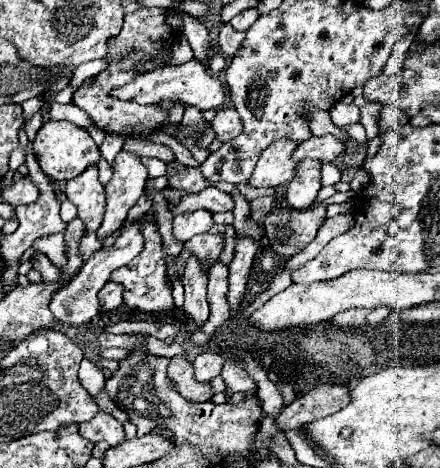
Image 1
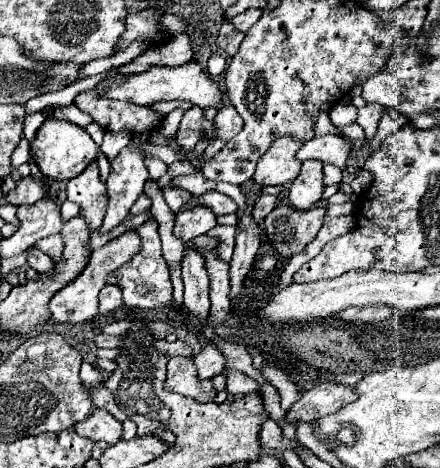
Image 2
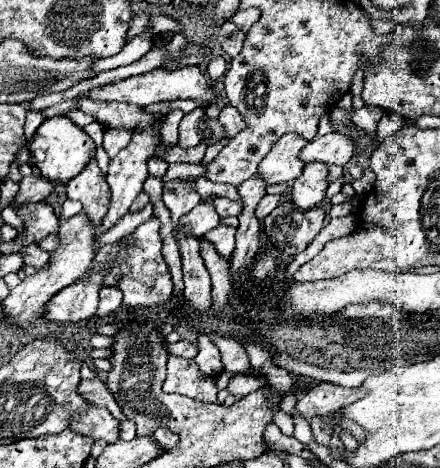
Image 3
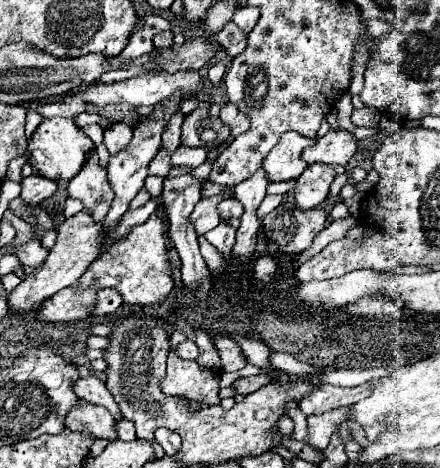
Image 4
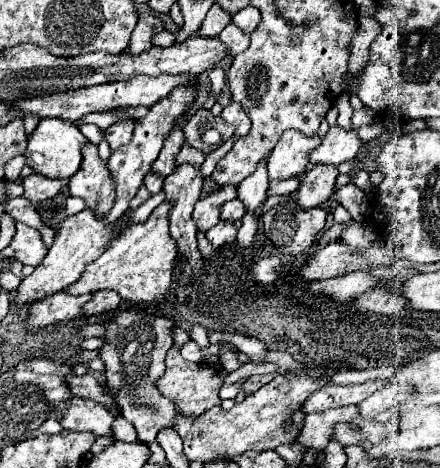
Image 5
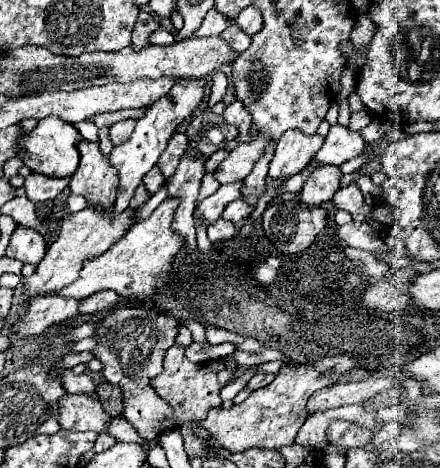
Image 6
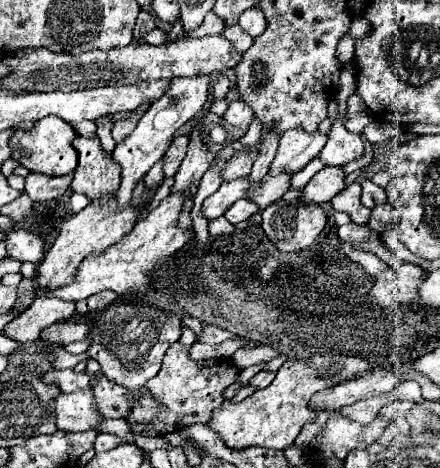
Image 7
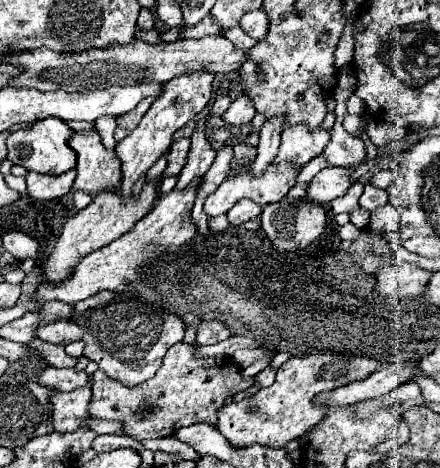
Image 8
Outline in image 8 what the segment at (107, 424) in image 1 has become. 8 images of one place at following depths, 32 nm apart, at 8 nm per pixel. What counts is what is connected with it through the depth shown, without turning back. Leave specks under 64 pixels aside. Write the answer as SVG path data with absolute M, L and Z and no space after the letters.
M90 386L76 388L72 392L56 392L50 398L50 402L54 404L54 428L58 432L76 432L80 428L88 428L88 420L92 420L88 412L90 398Z

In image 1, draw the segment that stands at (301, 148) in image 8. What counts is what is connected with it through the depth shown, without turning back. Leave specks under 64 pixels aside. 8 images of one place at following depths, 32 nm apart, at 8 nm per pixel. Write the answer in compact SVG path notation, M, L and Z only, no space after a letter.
M286 138L270 144L262 152L254 168L254 174L248 178L248 184L250 186L270 186L270 188L286 184L294 176L296 162L290 156L296 146L298 146L296 142L286 140Z

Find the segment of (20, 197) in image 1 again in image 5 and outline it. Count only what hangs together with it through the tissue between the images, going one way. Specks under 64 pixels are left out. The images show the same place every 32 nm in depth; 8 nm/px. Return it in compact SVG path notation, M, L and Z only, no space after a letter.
M32 174L22 180L22 186L24 186L22 196L26 200L30 200L32 204L38 204L46 198L54 198L58 194L58 190L62 188L62 180L52 180L42 174Z

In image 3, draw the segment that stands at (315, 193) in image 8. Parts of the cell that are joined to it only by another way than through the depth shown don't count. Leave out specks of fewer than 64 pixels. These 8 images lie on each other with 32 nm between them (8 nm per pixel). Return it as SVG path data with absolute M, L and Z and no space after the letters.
M308 162L302 174L292 184L292 204L300 210L310 210L324 200L328 188L328 170L322 162Z

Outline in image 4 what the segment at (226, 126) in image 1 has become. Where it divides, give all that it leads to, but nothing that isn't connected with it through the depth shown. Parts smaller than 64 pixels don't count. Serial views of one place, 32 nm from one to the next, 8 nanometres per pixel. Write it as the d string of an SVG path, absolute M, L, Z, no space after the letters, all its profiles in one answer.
M226 104L220 110L220 120L224 126L230 128L230 136L236 138L240 132L248 130L248 118L234 106L234 104Z

